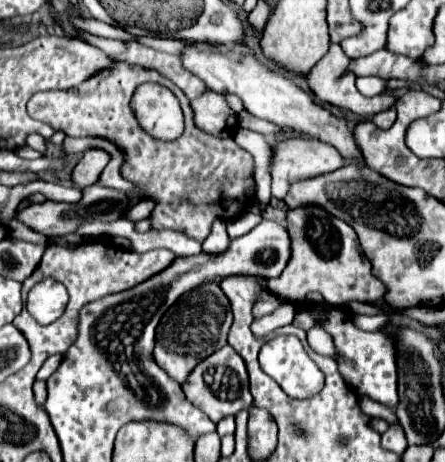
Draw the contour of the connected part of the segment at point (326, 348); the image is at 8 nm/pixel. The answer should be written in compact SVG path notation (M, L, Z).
M319 327L309 329L309 331L307 331L307 341L309 341L311 349L315 349L315 351L321 353L321 355L329 355L329 357L335 355L335 349L333 349L331 337L329 337L323 329L319 329Z

